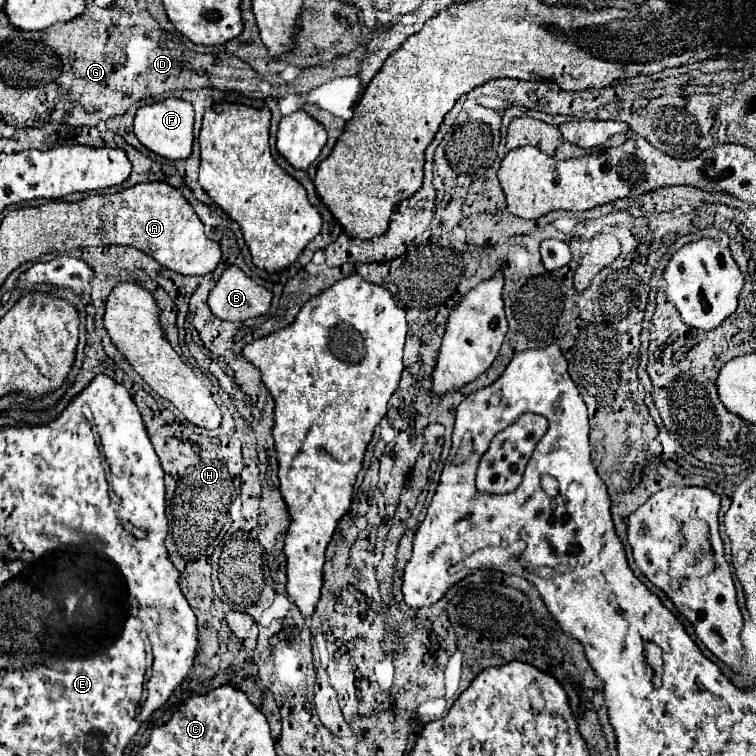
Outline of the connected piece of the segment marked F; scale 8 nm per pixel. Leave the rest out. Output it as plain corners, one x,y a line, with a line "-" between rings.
166,98
154,104
140,106
136,110
134,134
140,140
140,144
152,150
154,154
168,160
178,160
178,158
188,158
192,152
192,140
194,140
192,124
194,124
194,106
180,98

